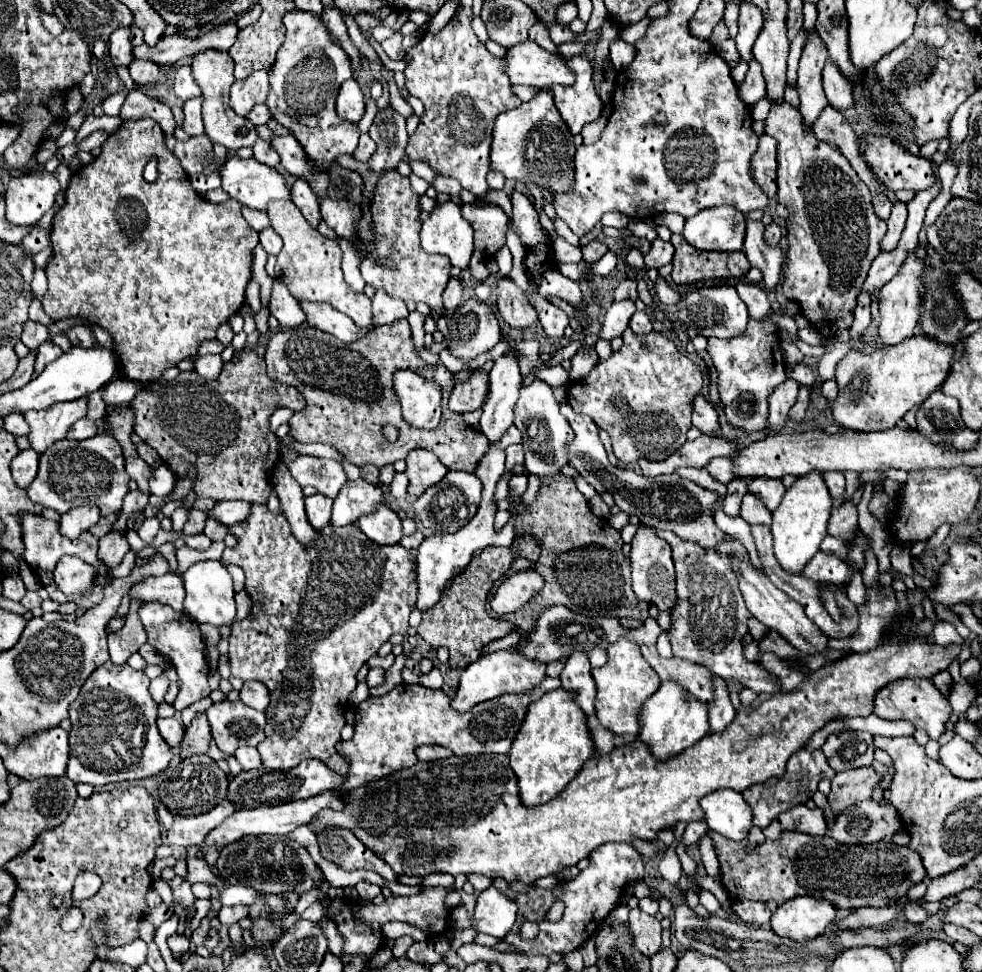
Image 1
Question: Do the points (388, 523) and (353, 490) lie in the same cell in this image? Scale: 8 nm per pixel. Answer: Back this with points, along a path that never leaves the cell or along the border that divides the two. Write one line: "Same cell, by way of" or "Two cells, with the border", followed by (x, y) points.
Two cells, with the border (357, 524), (358, 519), (360, 517), (366, 516), (368, 513), (373, 513), (381, 504), (384, 503)

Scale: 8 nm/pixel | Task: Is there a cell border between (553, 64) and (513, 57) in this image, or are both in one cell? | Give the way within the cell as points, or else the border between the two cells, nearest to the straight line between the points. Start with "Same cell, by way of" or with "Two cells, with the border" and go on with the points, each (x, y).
Same cell, by way of (526, 68)

